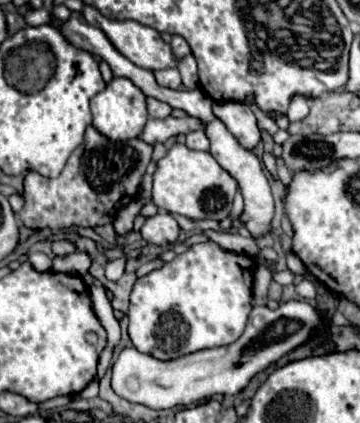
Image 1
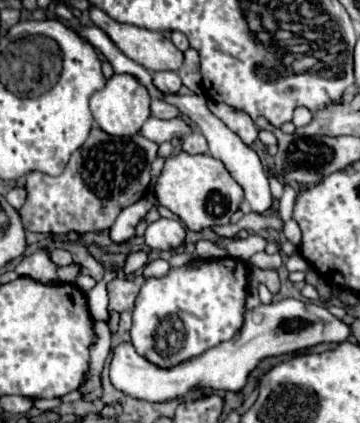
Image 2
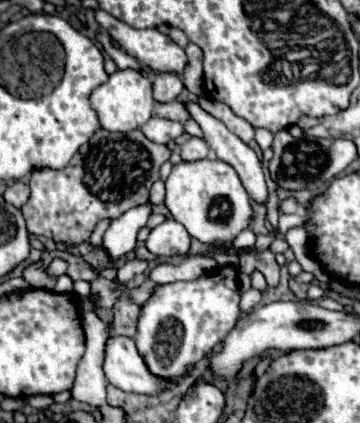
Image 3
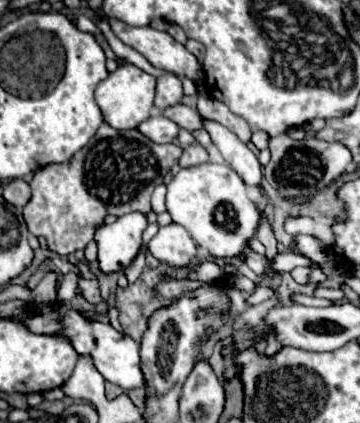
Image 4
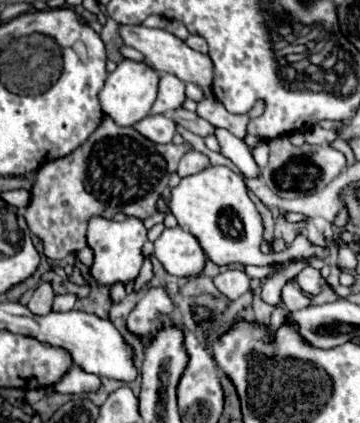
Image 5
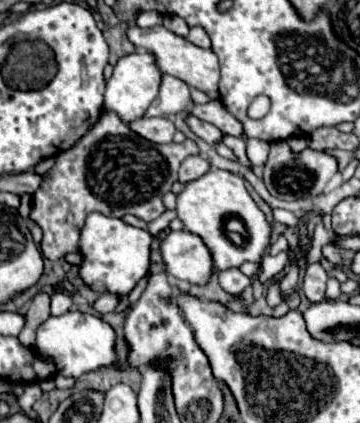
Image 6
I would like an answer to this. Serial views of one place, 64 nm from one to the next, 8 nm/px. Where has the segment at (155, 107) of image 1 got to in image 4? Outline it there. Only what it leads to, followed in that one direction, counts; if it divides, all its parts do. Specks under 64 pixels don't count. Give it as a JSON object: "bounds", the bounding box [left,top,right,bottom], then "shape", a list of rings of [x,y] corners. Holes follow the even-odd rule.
{"bounds":[162,104,204,132],"shape":[[[184,104],[170,106],[170,108],[166,108],[162,114],[164,114],[166,118],[170,118],[172,122],[176,122],[180,128],[186,128],[186,130],[190,130],[190,132],[204,128],[202,116],[200,116],[196,110],[184,106]]]}

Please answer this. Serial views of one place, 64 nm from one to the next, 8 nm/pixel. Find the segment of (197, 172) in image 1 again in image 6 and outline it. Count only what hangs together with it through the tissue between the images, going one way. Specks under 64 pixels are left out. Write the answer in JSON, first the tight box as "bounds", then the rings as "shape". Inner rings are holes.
{"bounds":[176,168,272,270],"shape":[[[212,168],[202,178],[186,184],[176,196],[176,210],[178,218],[184,224],[184,230],[198,234],[210,248],[218,270],[238,268],[244,262],[260,262],[266,248],[270,246],[272,224],[248,194],[244,180],[232,172]],[[234,220],[236,224],[240,224],[236,232],[230,230],[230,222],[234,224]]]}

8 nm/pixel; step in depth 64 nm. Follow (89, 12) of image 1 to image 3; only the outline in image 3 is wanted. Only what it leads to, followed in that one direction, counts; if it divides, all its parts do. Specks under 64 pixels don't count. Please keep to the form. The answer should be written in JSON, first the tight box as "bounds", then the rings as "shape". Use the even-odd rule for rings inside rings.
{"bounds":[96,10,188,74],"shape":[[[96,10],[96,20],[102,28],[106,28],[110,32],[110,36],[114,40],[120,42],[124,52],[138,58],[152,70],[174,72],[174,74],[184,72],[184,68],[188,64],[188,56],[186,56],[184,48],[180,48],[176,42],[172,42],[172,38],[168,34],[162,34],[156,28],[144,28],[144,30],[132,28],[124,22],[116,20],[114,16],[110,16],[104,10]]]}

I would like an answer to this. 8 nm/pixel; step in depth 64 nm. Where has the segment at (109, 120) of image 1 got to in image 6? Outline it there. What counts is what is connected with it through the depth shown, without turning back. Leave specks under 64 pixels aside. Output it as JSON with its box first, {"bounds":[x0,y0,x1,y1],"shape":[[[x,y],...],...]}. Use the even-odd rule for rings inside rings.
{"bounds":[104,50,162,124],"shape":[[[136,50],[132,54],[126,54],[126,56],[122,56],[118,60],[118,64],[114,66],[112,78],[106,84],[104,108],[118,112],[118,116],[126,124],[132,122],[132,120],[136,120],[136,118],[142,118],[144,112],[146,112],[146,108],[158,96],[160,80],[162,80],[162,72],[160,72],[160,68],[156,68],[156,58],[150,52]]]}

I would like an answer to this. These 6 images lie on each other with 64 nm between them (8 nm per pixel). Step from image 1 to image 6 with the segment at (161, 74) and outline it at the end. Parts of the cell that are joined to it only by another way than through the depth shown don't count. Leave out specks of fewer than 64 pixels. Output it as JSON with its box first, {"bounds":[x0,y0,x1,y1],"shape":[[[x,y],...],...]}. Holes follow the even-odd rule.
{"bounds":[146,76,192,118],"shape":[[[162,76],[162,84],[160,84],[160,94],[158,98],[150,104],[150,108],[146,110],[146,118],[156,118],[156,116],[174,116],[184,112],[186,108],[192,106],[192,98],[190,98],[190,88],[188,84],[184,84],[180,78]]]}

